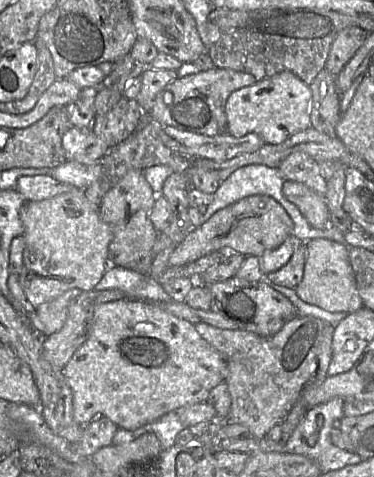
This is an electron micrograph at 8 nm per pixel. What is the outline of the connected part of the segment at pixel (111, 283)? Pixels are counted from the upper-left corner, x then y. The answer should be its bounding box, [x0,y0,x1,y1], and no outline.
[94,266,171,303]

